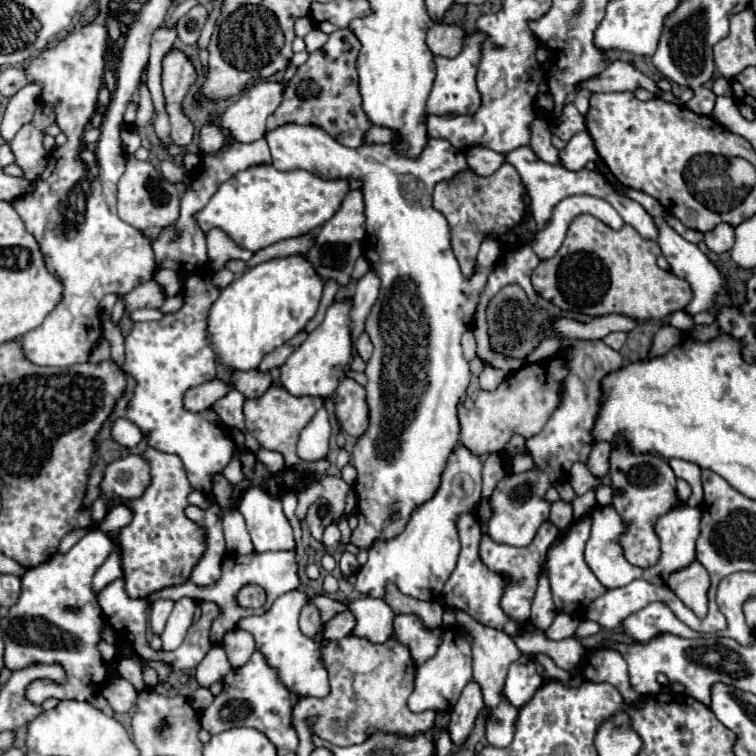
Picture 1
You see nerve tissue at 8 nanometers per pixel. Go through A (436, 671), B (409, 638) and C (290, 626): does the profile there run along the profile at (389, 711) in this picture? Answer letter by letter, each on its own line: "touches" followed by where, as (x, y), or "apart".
A: touches (410, 695)
B: touches (406, 648)
C: touches (328, 679)

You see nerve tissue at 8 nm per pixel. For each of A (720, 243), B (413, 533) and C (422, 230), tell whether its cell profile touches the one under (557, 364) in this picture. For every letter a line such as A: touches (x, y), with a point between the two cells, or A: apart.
A: apart
B: touches (469, 450)
C: touches (459, 421)

